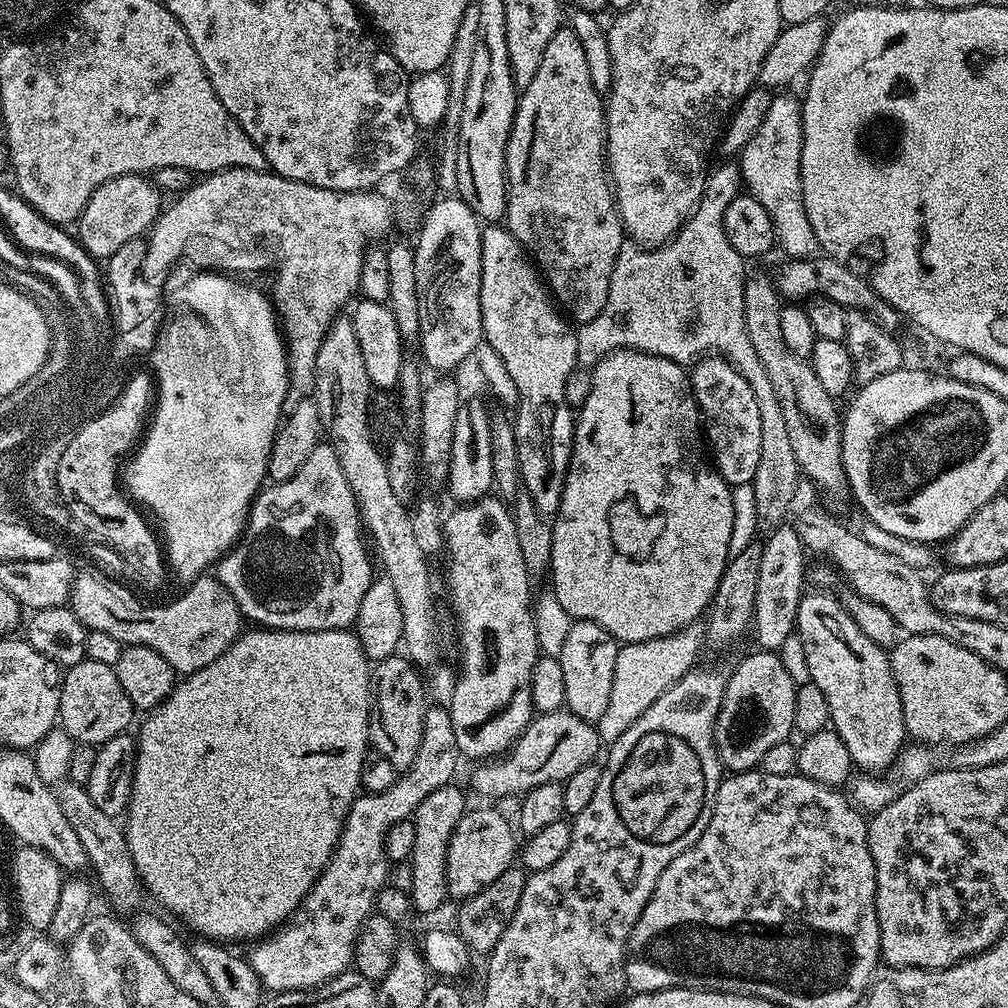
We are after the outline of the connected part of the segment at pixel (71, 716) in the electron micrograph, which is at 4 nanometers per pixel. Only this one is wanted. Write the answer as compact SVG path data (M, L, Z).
M86 658L63 673L58 724L77 745L99 746L118 734L128 732L131 729L132 715L132 703L130 698L126 698L126 690L122 690L122 682L118 682L115 668Z

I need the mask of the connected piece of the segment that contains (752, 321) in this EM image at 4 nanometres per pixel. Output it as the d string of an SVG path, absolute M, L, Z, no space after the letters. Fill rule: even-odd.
M749 275L744 281L744 321L746 322L746 332L750 334L750 342L754 345L754 351L758 353L758 358L762 366L766 369L766 378L774 386L774 394L782 406L782 414L786 414L786 430L790 433L790 446L794 450L797 469L808 480L816 483L816 488L825 496L832 500L835 496L846 496L849 493L846 470L842 462L842 442L840 441L840 430L842 427L841 409L836 409L837 401L826 394L826 389L822 382L818 382L818 374L814 374L811 363L805 357L794 354L788 347L782 335L782 297L774 283L773 277Z

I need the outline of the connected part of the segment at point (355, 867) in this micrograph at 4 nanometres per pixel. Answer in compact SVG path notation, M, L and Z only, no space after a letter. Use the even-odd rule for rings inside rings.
M429 707L424 714L424 729L422 730L422 746L418 746L418 758L414 758L411 766L397 779L390 790L379 794L360 794L350 806L348 817L344 819L344 829L340 841L336 843L330 862L322 870L322 874L314 882L311 892L306 894L304 903L292 911L292 915L276 929L275 932L255 941L252 948L246 952L248 965L258 974L260 983L269 993L306 992L330 982L335 976L349 971L353 967L356 946L360 933L364 931L368 917L373 915L377 907L376 899L389 883L387 842L388 831L398 822L409 819L416 808L426 798L426 794L434 794L442 786L453 783L456 777L456 763L461 763L462 757L458 750L458 742L454 742L454 726L450 722L447 707Z

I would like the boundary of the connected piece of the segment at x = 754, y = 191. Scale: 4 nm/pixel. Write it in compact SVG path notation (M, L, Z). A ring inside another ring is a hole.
M773 95L770 106L766 110L766 118L754 130L754 138L746 142L746 146L740 151L738 163L740 166L740 178L747 195L758 198L770 214L770 222L774 222L776 231L776 243L779 251L785 252L785 257L794 260L808 260L811 256L821 251L818 242L818 234L814 234L814 226L810 226L810 218L806 214L806 202L802 198L802 104L799 99L792 96Z

